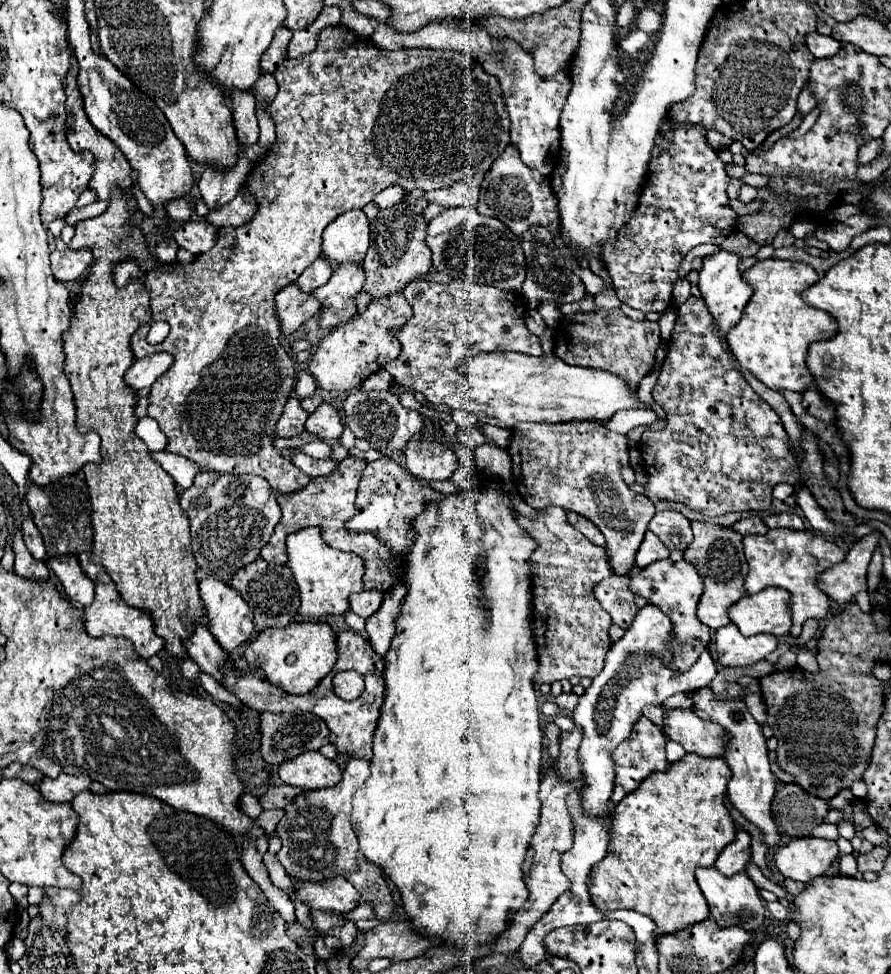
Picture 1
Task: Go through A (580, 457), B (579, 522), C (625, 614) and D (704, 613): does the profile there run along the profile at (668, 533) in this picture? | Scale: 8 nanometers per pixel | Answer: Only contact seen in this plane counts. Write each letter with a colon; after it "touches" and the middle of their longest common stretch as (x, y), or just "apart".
A: touches (651, 519)
B: apart
C: apart
D: touches (692, 535)

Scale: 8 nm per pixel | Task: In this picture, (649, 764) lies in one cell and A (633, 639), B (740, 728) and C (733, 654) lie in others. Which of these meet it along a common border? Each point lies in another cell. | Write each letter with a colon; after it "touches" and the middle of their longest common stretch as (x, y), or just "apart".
A: touches (615, 760)
B: apart
C: apart

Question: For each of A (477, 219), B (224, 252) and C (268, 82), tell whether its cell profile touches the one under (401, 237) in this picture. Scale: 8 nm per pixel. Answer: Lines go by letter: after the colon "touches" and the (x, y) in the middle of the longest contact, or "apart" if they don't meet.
A: touches (427, 244)
B: touches (416, 189)
C: apart

